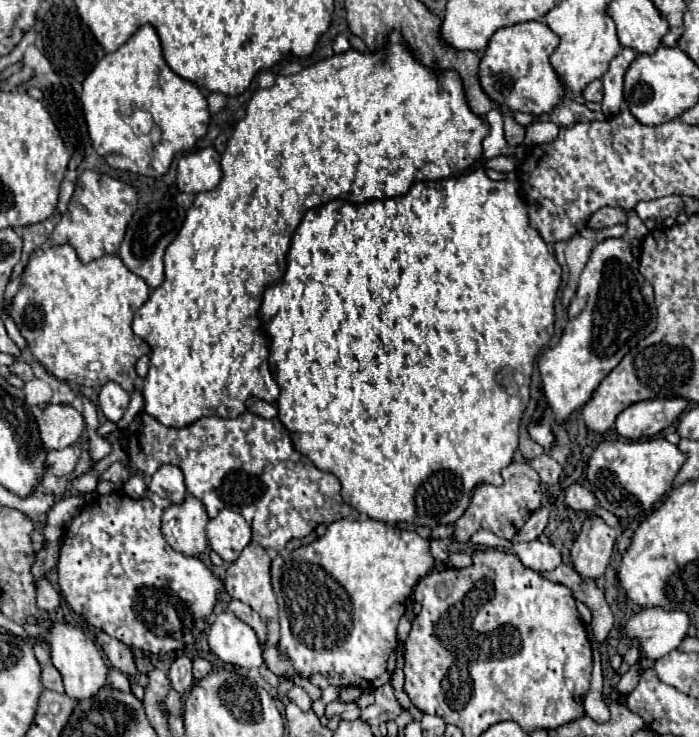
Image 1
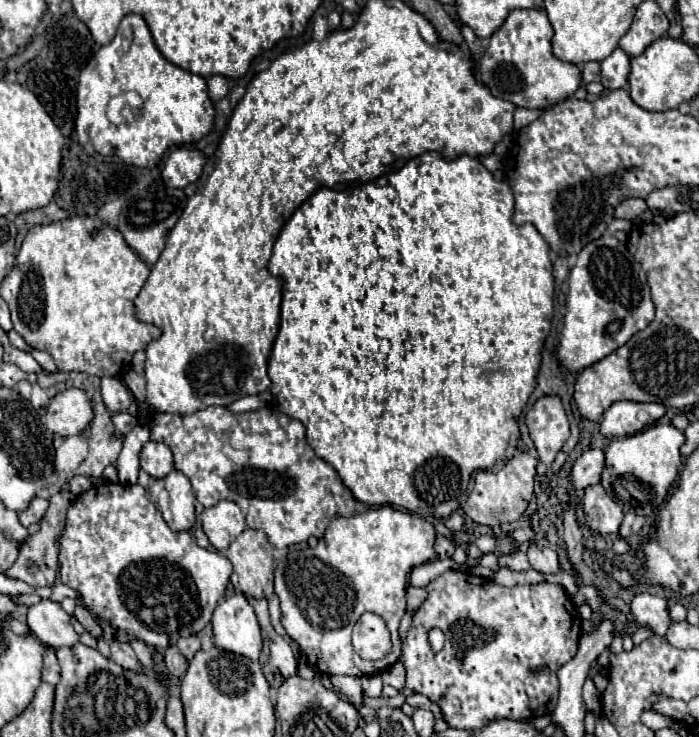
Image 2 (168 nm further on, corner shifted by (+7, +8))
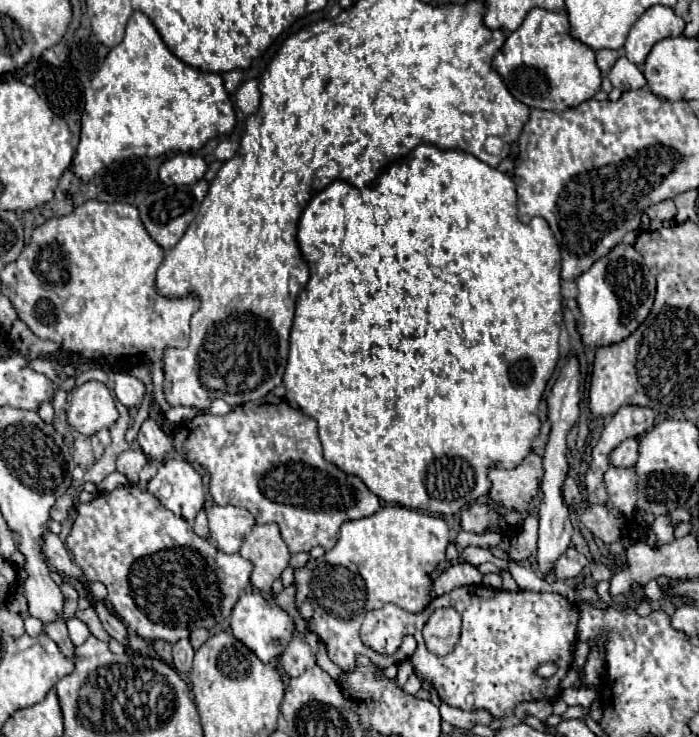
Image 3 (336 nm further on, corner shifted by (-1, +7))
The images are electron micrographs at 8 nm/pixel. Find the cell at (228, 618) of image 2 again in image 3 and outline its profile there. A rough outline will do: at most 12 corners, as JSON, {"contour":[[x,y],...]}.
{"contour":[[243,592],[231,632],[265,664],[297,636],[291,616]]}

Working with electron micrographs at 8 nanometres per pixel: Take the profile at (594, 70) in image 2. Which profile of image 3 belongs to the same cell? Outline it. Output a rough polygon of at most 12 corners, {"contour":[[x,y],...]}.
{"contour":[[599,50],[597,66],[607,76],[615,60],[617,50]]}

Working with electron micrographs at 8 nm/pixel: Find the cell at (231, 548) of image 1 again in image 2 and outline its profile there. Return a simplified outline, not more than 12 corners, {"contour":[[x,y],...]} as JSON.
{"contour":[[233,501],[201,513],[203,531],[223,553],[245,529]]}

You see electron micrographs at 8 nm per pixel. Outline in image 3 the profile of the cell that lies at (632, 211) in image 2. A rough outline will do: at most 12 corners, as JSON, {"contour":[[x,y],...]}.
{"contour":[[673,200],[647,208],[651,220],[673,220],[677,214]]}

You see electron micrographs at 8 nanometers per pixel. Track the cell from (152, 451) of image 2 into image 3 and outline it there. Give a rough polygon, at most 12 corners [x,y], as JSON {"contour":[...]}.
{"contour":[[153,418],[141,424],[137,442],[157,460],[173,450],[171,438]]}

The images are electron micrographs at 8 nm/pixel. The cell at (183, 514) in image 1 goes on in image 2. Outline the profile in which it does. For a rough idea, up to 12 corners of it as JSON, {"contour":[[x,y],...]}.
{"contour":[[183,473],[155,481],[151,497],[173,531],[195,525],[195,493]]}

